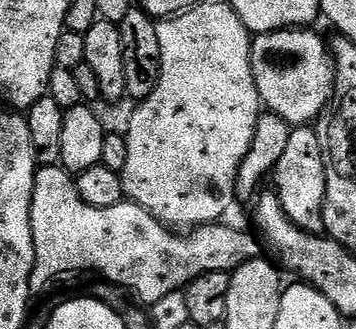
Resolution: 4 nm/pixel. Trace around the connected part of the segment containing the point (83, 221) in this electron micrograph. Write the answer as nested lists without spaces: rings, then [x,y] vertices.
[[[42,166],[35,171],[30,221],[34,235],[31,289],[44,287],[61,272],[86,272],[91,268],[102,275],[99,277],[103,281],[134,291],[146,306],[185,289],[200,274],[235,272],[244,262],[257,260],[264,252],[253,231],[237,232],[226,222],[204,224],[185,234],[175,234],[148,209],[133,202],[107,208],[88,206],[80,198],[75,177],[61,166]]]

